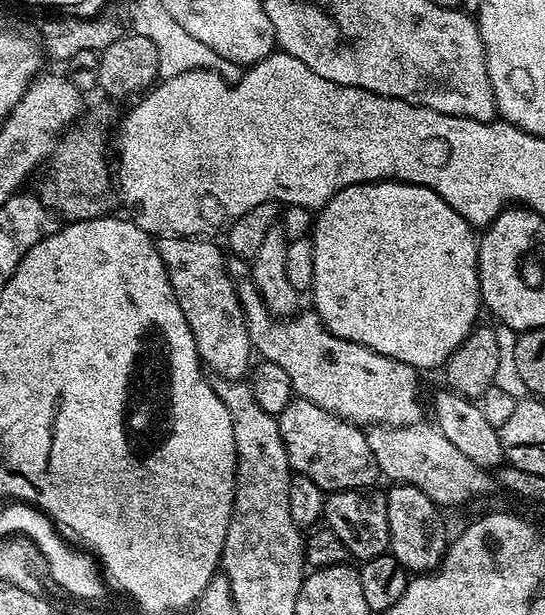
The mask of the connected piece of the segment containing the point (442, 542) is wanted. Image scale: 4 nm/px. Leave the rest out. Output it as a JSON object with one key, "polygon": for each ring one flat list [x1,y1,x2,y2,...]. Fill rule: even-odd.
{"polygon":[[393,484,391,488,392,490,387,490,386,493,386,515,390,515,389,550,409,574,431,573,440,566,440,560,444,558,444,552,448,550,450,544,450,532,448,533,447,527,444,526,444,517,440,514,443,513,441,506,435,505,428,496,413,485]]}

